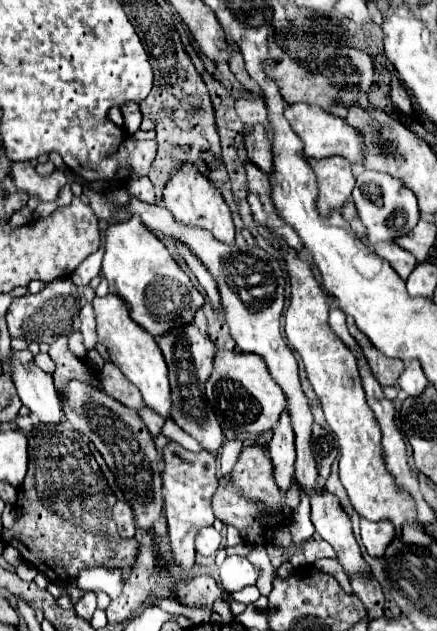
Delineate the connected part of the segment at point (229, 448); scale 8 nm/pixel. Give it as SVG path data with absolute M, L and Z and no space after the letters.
M225 440L225 444L221 446L221 458L219 458L219 462L222 473L220 482L222 482L222 484L223 481L225 481L225 474L229 474L229 472L233 470L235 462L239 460L243 446L245 446L245 444L243 444L243 440Z

